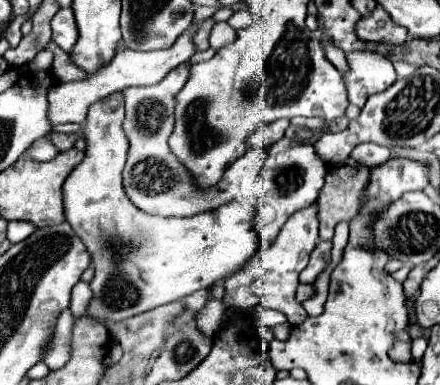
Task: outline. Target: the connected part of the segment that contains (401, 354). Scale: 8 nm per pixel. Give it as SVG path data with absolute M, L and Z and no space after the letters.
M400 341L400 345L396 343L396 345L394 345L394 349L390 351L390 357L396 357L396 361L404 361L404 363L408 363L408 361L414 361L414 357L412 357L412 345L410 345L410 341Z

